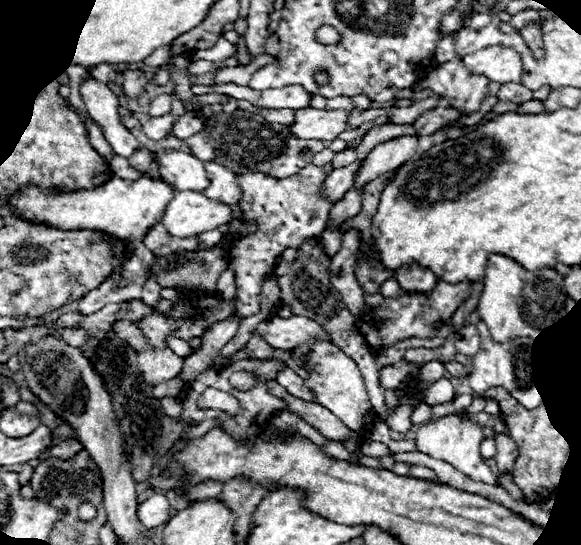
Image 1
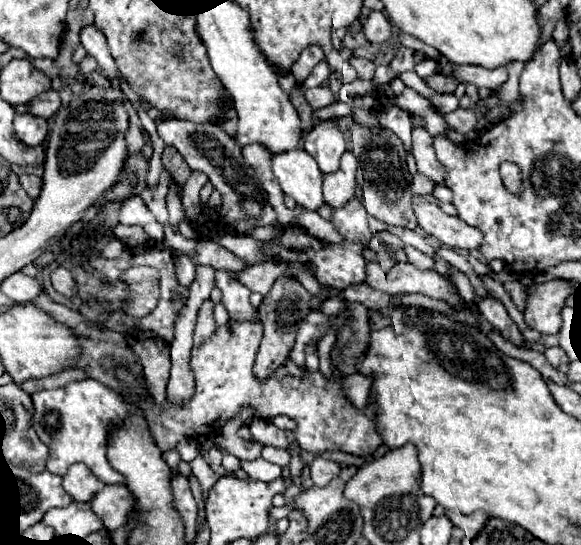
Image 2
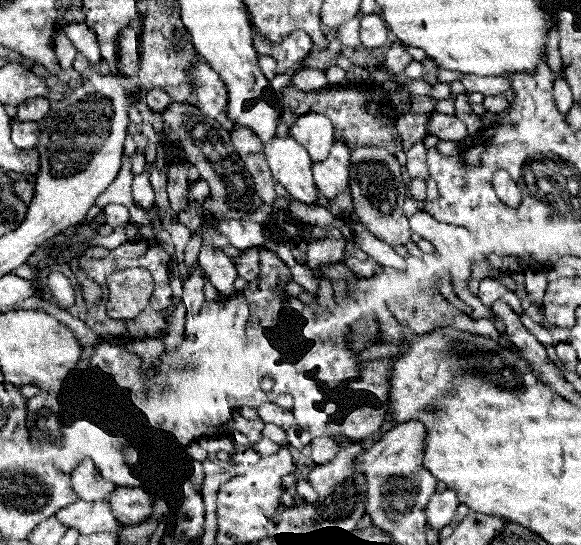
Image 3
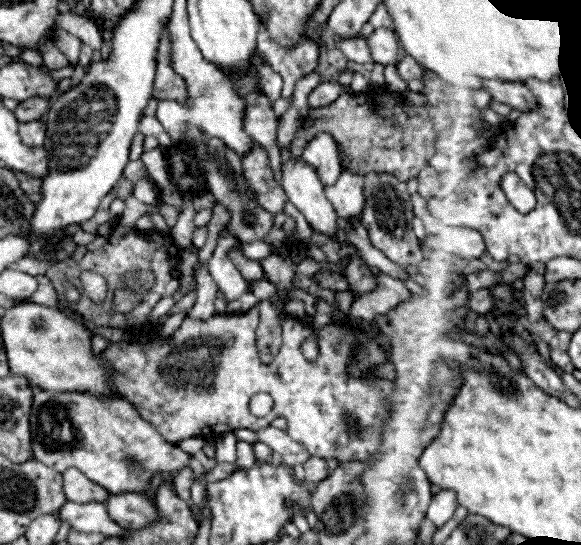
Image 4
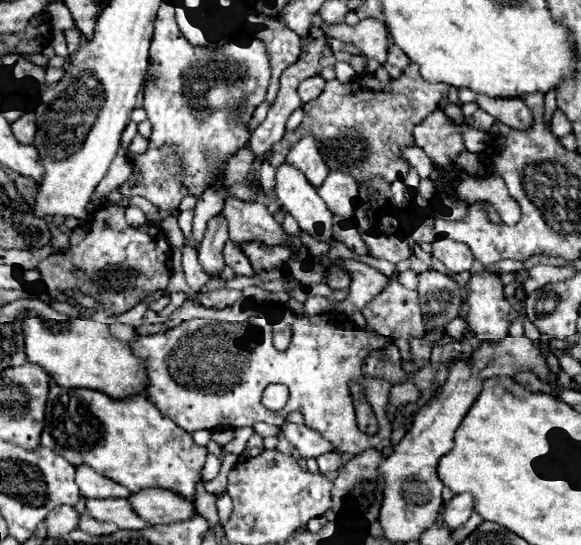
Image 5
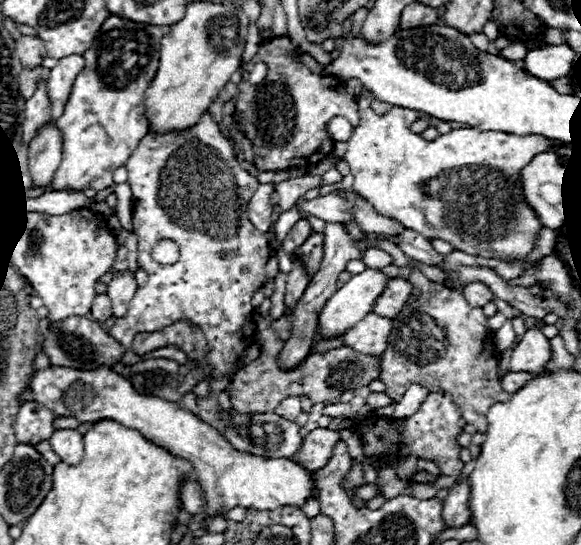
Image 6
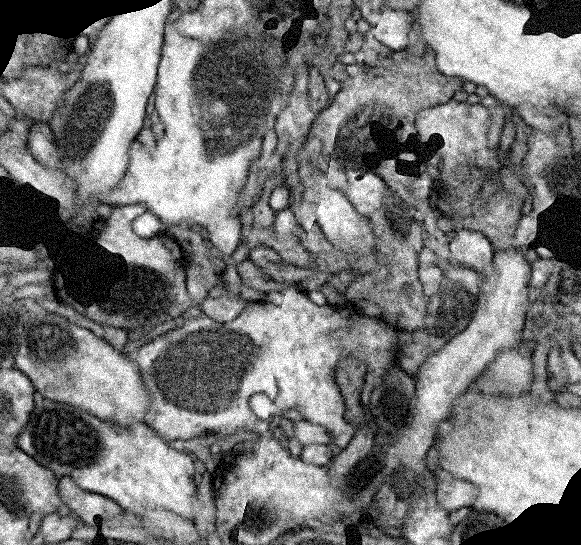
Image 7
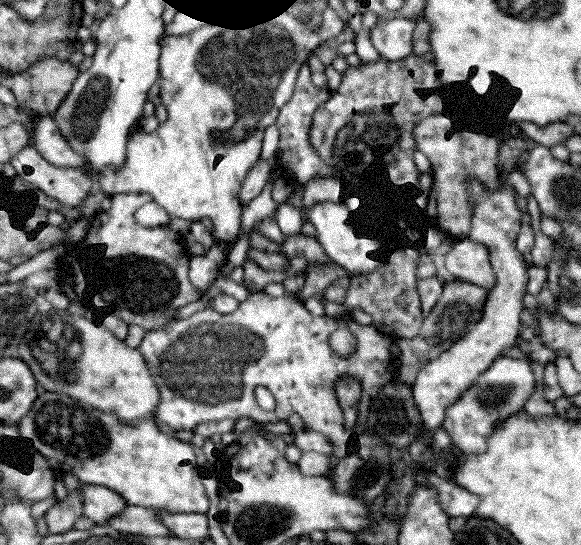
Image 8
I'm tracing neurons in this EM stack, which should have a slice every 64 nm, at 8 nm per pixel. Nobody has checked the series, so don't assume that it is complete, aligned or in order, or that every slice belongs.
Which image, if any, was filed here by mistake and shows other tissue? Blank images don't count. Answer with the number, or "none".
none

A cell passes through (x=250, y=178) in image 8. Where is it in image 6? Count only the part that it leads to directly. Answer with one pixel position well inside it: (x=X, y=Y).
(x=415, y=248)

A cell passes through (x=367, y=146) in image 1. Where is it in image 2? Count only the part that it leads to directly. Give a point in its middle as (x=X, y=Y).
(x=465, y=289)

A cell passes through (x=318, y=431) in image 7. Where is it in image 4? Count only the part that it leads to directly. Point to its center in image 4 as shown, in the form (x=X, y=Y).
(x=293, y=454)

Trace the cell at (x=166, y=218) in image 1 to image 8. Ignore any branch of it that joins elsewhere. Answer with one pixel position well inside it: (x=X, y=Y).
(x=348, y=245)

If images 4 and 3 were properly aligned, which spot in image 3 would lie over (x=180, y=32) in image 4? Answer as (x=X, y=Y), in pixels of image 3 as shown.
(x=171, y=16)

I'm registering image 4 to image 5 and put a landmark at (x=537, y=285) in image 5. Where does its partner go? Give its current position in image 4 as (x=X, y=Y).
(x=551, y=277)

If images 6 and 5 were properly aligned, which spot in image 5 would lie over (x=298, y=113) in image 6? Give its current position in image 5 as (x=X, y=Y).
(x=119, y=256)

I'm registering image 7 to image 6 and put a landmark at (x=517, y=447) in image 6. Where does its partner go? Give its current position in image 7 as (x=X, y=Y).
(x=480, y=47)

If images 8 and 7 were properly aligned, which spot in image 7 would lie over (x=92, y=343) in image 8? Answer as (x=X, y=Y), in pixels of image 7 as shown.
(x=90, y=352)

